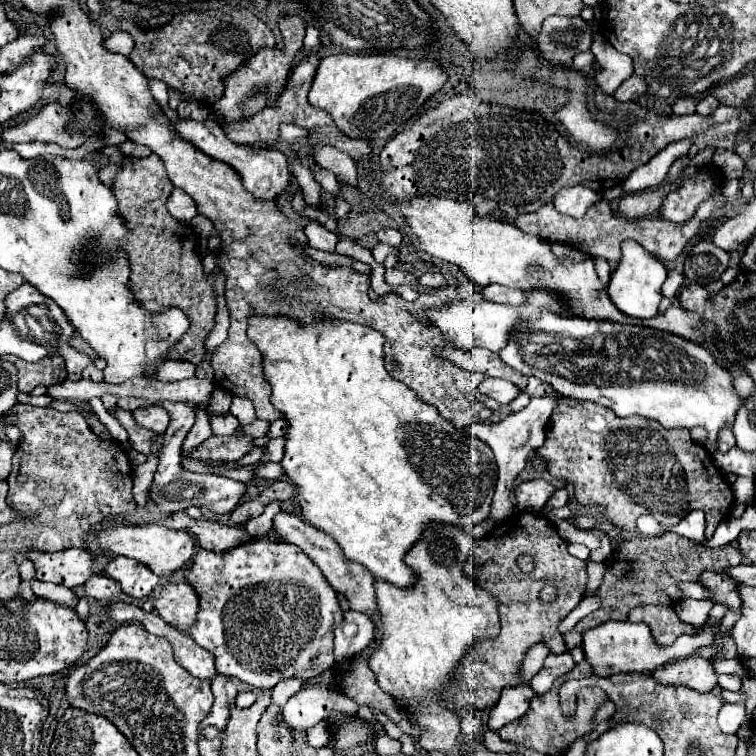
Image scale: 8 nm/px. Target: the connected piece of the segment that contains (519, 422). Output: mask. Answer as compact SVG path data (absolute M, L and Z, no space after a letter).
M532 399L530 405L526 409L522 409L520 413L510 413L504 421L500 423L474 423L470 427L466 427L466 431L474 437L478 437L480 441L488 443L488 447L494 451L496 463L498 463L498 485L496 485L496 493L492 499L492 519L496 519L498 523L504 521L506 517L510 517L512 513L512 487L514 487L514 479L516 475L526 467L528 457L534 449L538 449L544 443L546 437L546 423L552 415L552 409L556 407L556 399Z

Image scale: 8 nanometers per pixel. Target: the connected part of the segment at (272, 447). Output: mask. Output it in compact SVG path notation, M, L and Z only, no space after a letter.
M286 437L270 439L270 443L266 445L266 447L268 447L268 453L266 453L266 457L262 459L262 463L264 463L264 461L282 461L282 457L284 457L285 441Z

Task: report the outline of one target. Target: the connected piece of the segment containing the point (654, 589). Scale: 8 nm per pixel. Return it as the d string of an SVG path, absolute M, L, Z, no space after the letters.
M664 533L662 537L630 537L620 541L616 553L606 565L604 581L598 587L596 595L600 599L600 607L584 617L570 633L564 635L564 643L568 649L580 645L580 637L586 629L594 625L602 625L606 621L626 621L630 609L636 605L676 605L686 599L682 589L678 587L684 581L698 581L704 571L726 571L734 565L742 563L742 553L732 543L722 547L708 547L702 543L694 543L676 533Z

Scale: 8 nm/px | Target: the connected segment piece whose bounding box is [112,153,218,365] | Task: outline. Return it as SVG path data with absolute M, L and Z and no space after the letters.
M154 153L150 157L126 157L122 169L114 181L114 195L118 199L118 207L126 221L130 223L132 235L126 245L132 263L130 287L142 305L152 311L160 311L164 307L180 307L190 317L190 329L182 335L182 341L174 345L174 353L170 359L190 361L200 365L206 357L206 337L214 329L216 317L216 293L214 279L216 273L204 273L202 257L196 251L196 235L188 225L182 225L166 211L166 199L172 193L174 185L166 173L166 167L160 157Z

